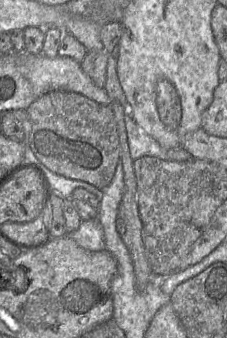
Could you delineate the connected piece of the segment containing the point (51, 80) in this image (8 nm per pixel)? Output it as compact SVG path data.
M28 52L18 53L16 66L19 71L30 82L35 100L37 97L54 90L63 90L79 93L85 97L96 101L99 104L109 106L113 100L107 94L105 88L100 88L82 70L79 62L69 57L46 57L43 54L33 55Z

